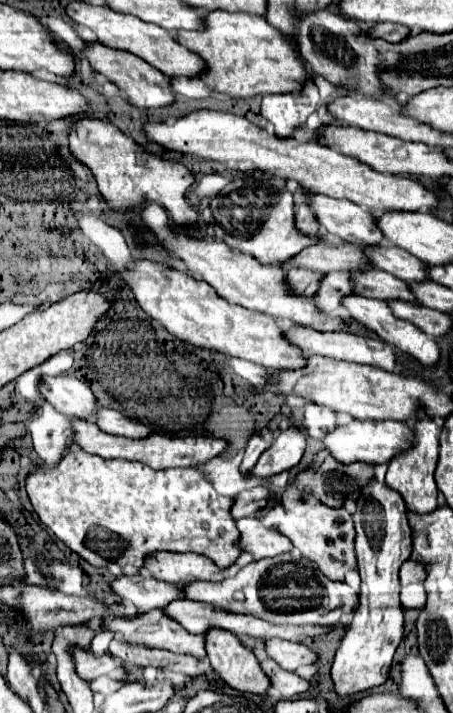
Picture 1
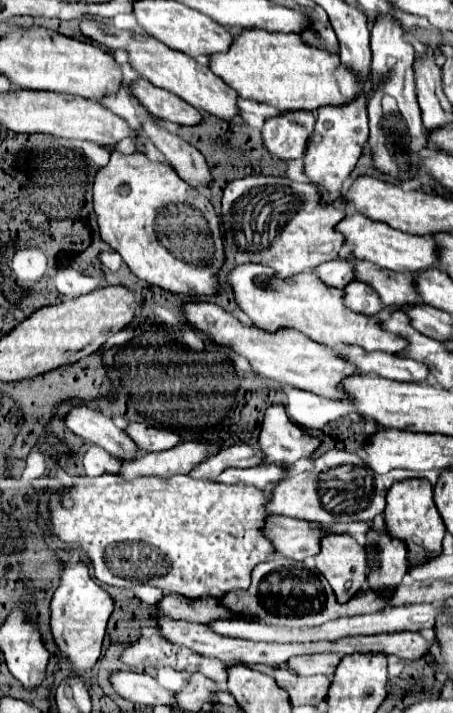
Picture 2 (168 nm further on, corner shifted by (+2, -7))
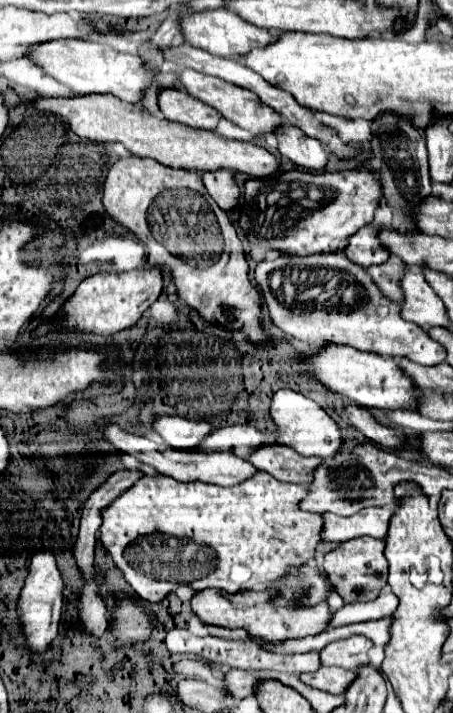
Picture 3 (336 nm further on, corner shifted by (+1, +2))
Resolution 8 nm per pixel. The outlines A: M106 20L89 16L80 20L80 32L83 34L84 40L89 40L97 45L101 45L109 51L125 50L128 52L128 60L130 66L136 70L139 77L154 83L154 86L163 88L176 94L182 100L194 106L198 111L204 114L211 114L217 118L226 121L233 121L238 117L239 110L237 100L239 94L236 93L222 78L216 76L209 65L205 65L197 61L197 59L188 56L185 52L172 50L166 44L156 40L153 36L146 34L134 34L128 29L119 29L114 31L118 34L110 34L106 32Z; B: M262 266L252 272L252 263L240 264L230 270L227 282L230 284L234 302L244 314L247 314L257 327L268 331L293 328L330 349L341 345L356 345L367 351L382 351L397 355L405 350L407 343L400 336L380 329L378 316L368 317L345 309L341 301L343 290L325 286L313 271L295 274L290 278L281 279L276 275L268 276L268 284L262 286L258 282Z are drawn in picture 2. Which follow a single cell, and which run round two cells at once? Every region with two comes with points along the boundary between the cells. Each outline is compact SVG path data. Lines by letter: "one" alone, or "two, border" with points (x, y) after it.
A: one
B: one

